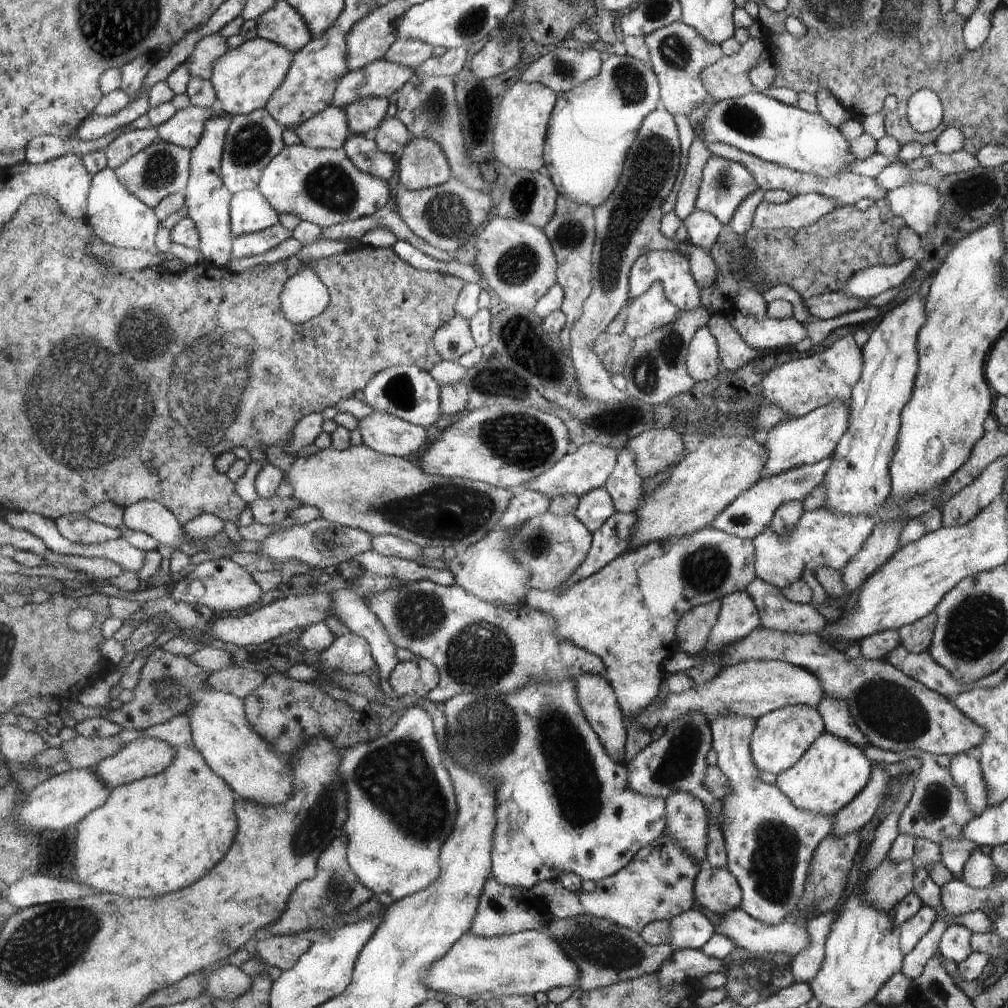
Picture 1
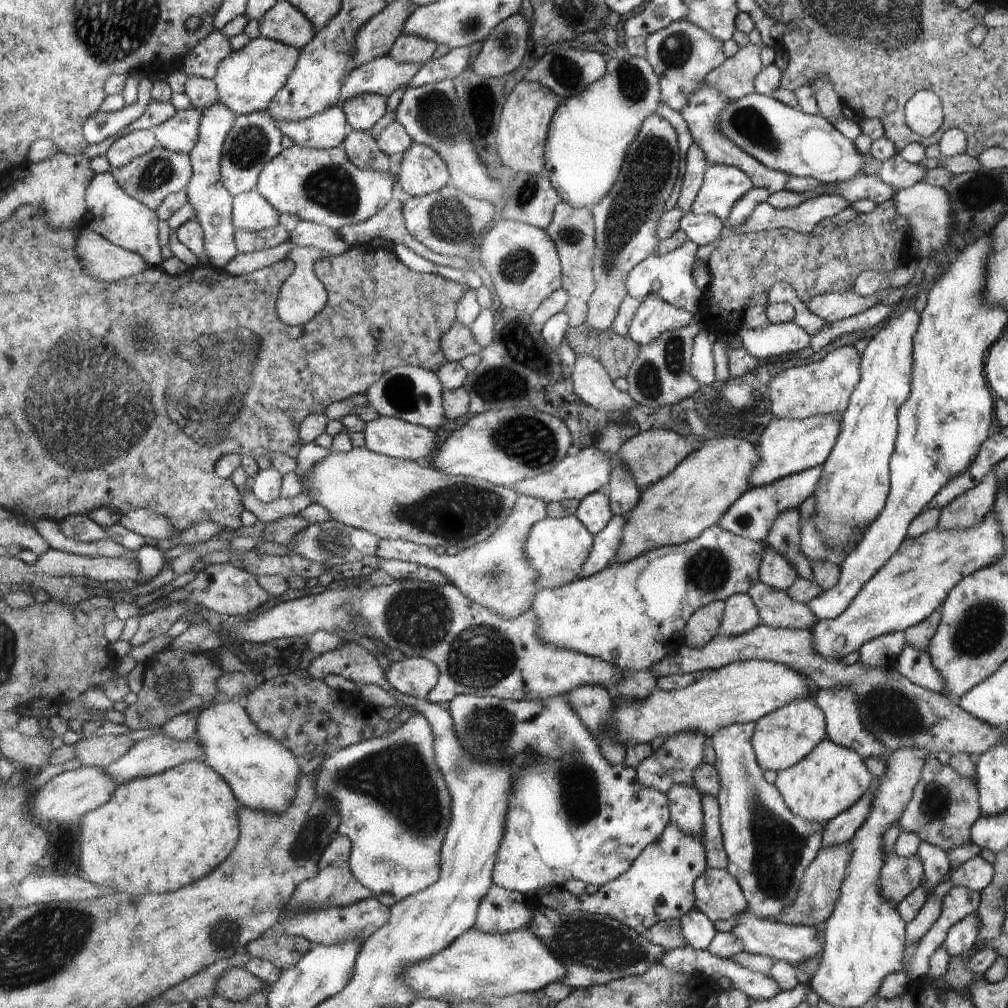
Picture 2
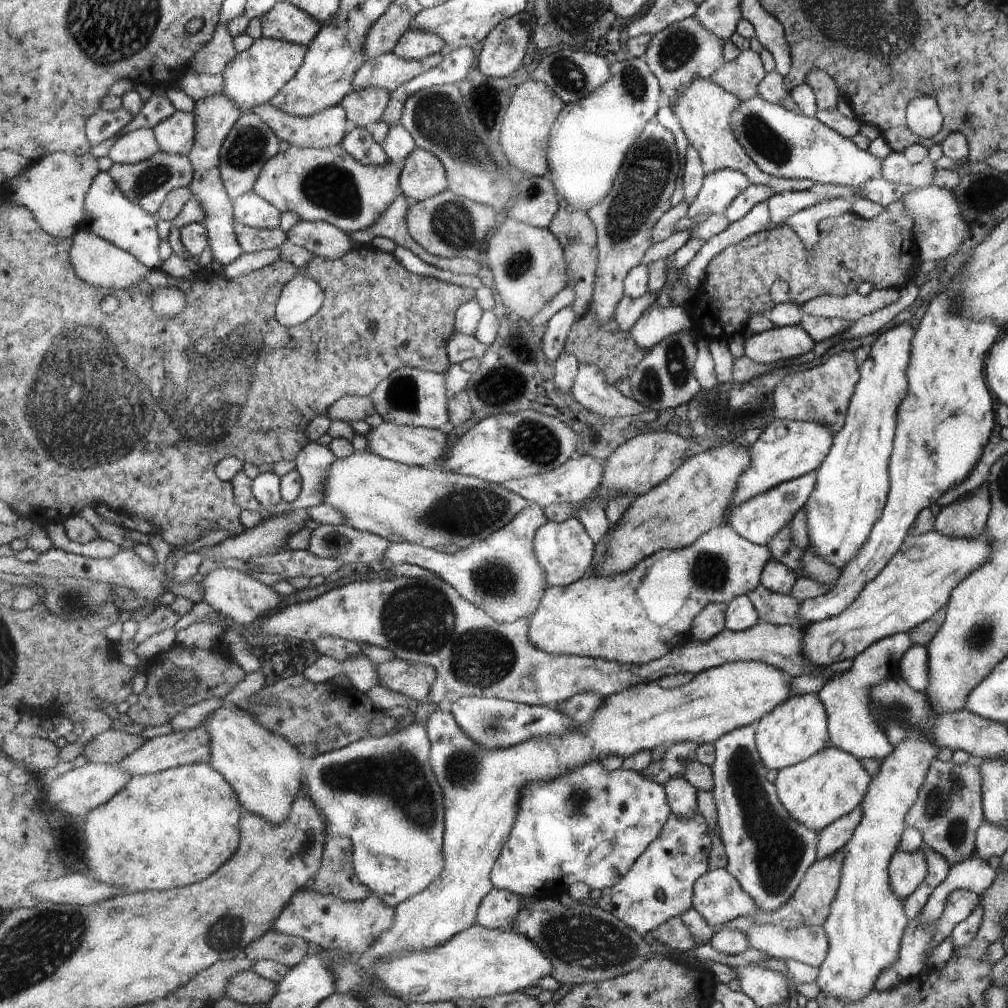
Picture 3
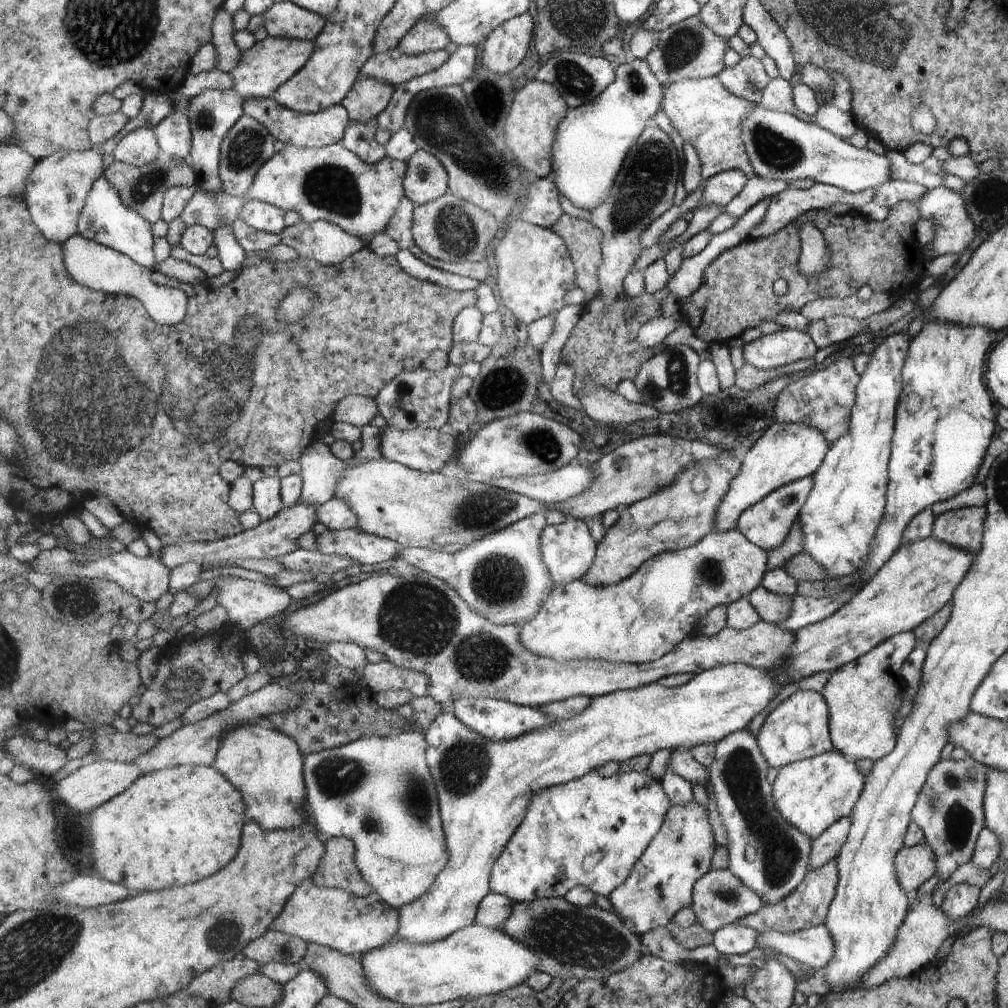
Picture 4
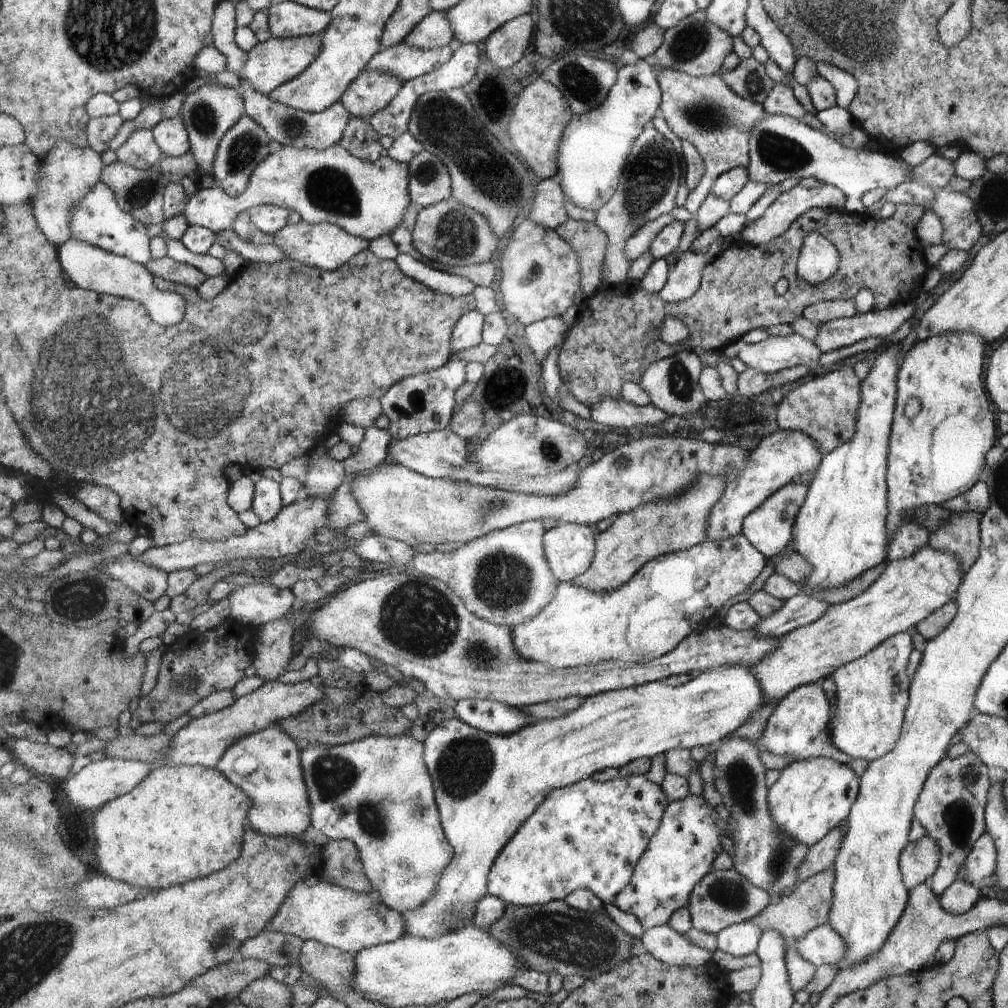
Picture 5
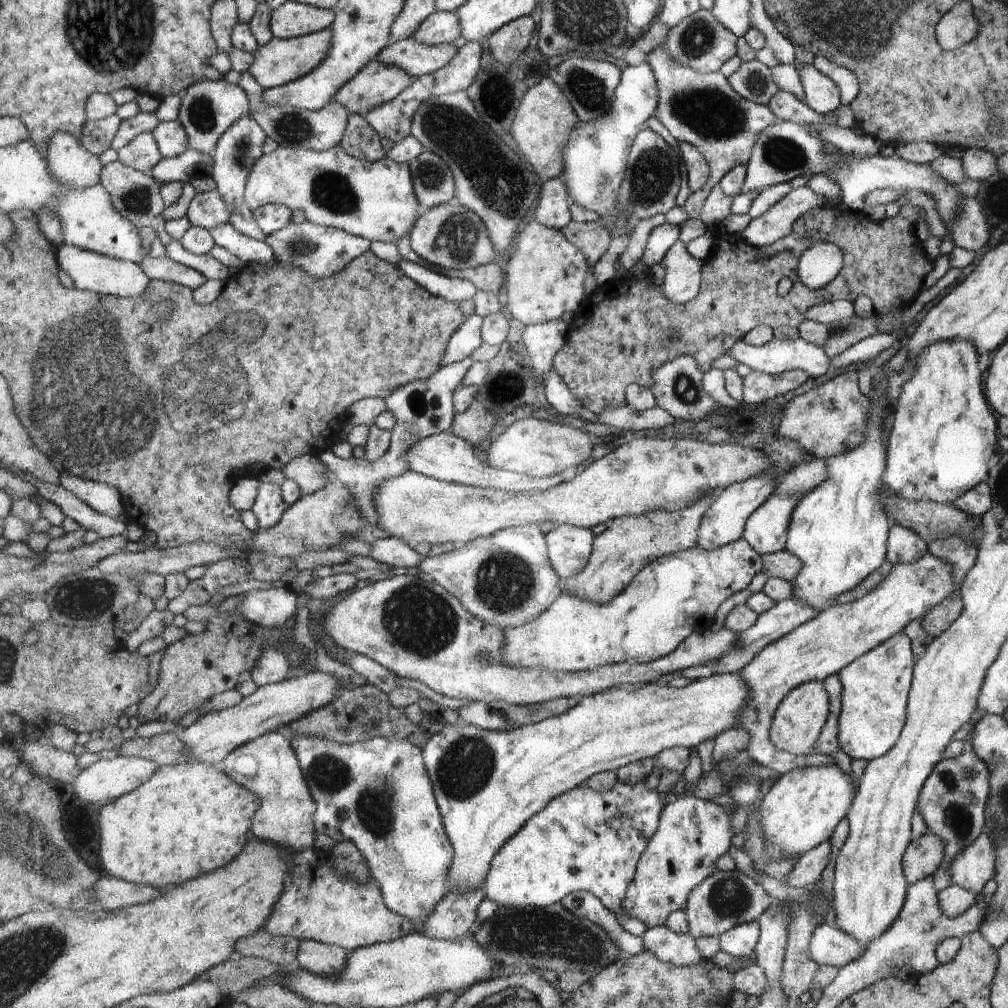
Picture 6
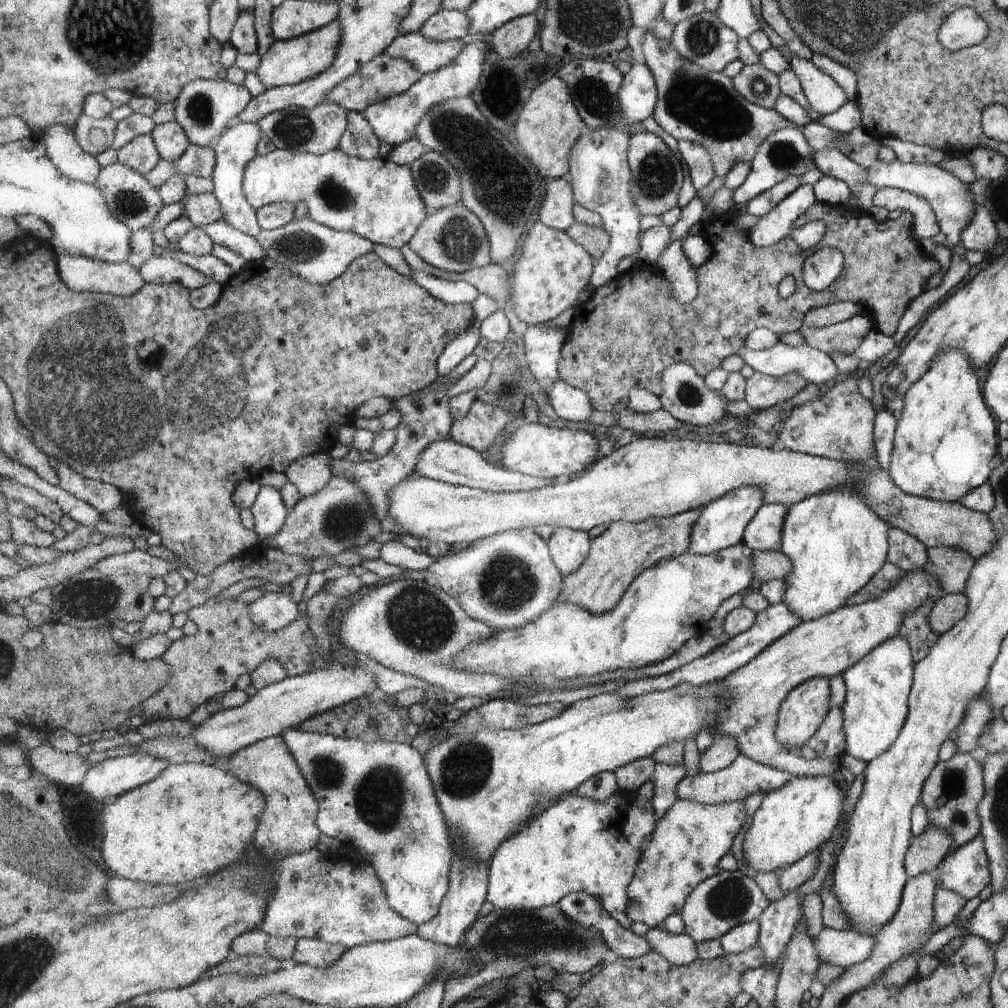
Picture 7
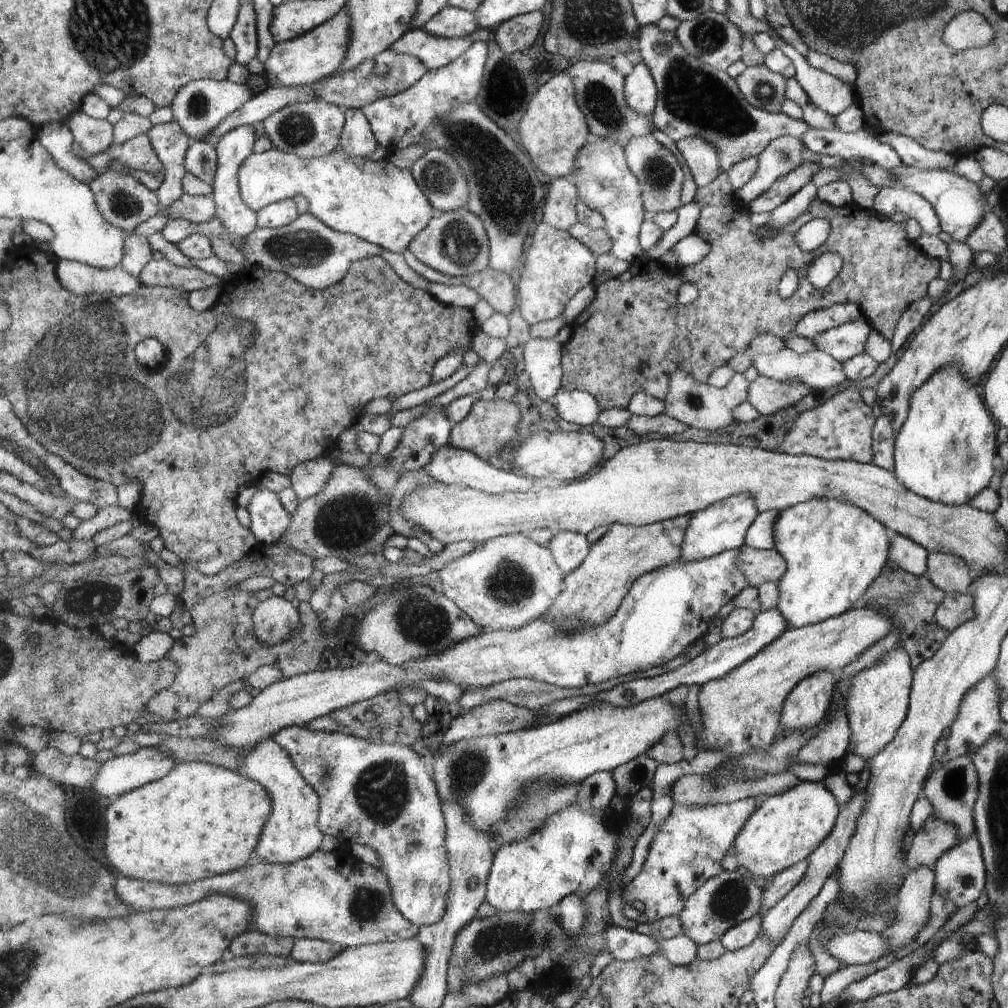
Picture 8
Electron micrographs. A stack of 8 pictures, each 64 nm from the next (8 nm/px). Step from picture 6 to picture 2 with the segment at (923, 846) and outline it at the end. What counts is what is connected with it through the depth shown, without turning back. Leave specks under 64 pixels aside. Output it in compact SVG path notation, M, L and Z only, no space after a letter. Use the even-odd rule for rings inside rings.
M889 852L879 870L879 894L883 900L897 904L903 900L922 881L923 868L917 856L899 858Z

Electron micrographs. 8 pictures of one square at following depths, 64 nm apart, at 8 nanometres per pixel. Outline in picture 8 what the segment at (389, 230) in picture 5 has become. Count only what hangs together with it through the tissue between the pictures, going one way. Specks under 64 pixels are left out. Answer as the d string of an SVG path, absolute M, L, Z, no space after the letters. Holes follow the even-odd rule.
M271 148L263 153L253 153L239 170L239 190L245 204L259 212L270 204L289 200L301 194L309 202L309 212L322 220L333 230L359 236L371 244L378 244L383 249L405 254L415 240L429 226L433 218L441 214L431 206L423 190L419 188L411 169L403 170L393 165L390 159L371 161L359 156L348 155L341 148L325 158L299 158L296 154ZM184 193L171 208L165 210L169 219L185 219L197 224L203 224L216 218L217 207L210 196L191 196Z

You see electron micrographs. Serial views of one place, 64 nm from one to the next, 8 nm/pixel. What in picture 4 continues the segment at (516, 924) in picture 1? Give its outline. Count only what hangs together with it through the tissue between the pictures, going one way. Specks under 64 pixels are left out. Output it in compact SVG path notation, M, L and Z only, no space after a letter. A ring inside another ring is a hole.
M490 892L481 901L476 923L490 929L501 929L513 912L513 904L511 898Z

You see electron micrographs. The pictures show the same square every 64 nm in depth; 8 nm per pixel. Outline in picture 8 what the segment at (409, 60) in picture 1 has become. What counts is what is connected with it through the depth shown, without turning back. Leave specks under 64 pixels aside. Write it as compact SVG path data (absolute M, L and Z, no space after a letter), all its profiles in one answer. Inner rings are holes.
M448 6L422 28L439 38L457 38L471 36L480 26L475 11Z

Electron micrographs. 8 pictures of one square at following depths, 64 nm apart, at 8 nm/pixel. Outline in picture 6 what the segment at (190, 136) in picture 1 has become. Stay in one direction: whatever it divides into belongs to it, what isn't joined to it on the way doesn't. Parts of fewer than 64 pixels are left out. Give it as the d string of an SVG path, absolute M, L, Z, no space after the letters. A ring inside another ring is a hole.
M165 121L152 132L165 158L179 156L189 150L190 138L181 121Z

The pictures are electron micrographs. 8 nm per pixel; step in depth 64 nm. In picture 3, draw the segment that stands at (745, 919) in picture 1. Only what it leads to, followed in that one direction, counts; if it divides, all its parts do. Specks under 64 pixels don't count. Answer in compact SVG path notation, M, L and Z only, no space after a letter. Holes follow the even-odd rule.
M765 924L742 932L750 943L749 948L777 960L795 960L819 968L827 956L827 938L819 925L784 929Z

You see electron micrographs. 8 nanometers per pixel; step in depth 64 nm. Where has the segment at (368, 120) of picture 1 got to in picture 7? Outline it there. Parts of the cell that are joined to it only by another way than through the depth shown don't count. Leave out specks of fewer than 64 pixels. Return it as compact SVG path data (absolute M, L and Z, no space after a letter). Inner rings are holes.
M379 54L369 64L363 66L357 74L353 74L347 80L337 84L329 94L327 101L343 106L345 110L363 112L366 108L377 102L389 100L407 92L414 84L423 78L423 72L419 72L409 60L405 58L391 58L389 54Z

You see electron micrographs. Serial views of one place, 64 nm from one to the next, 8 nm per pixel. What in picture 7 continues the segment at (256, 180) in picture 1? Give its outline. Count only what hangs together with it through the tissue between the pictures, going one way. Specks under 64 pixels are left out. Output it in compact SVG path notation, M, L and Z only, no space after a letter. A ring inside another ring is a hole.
M257 121L241 123L225 129L214 145L217 168L212 178L215 185L213 194L217 196L217 200L221 204L221 210L223 210L226 221L239 232L256 239L259 238L262 227L258 221L256 208L253 208L247 200L243 180L247 164L258 156L257 146L259 146L259 140L261 140L263 135L263 131Z

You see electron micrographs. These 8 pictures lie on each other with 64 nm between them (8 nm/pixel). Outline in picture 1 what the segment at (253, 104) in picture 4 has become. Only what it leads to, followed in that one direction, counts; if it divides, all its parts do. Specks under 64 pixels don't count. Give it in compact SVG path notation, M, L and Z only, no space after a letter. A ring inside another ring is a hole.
M331 105L326 108L322 113L317 114L307 122L303 122L301 126L289 128L295 130L297 136L301 138L301 142L305 146L310 146L316 149L341 149L344 148L347 139L353 134L348 121L347 111L345 108Z

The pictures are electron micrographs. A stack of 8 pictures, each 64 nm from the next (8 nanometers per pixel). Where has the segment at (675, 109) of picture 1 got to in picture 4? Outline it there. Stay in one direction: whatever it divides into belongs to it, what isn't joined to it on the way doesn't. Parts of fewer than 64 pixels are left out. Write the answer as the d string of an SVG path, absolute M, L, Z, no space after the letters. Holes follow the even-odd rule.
M699 15L670 26L661 31L659 36L659 46L647 56L646 61L650 63L651 70L659 82L662 82L662 86L669 86L683 78L700 79L715 76L724 67L725 54L730 48L727 38L715 34Z

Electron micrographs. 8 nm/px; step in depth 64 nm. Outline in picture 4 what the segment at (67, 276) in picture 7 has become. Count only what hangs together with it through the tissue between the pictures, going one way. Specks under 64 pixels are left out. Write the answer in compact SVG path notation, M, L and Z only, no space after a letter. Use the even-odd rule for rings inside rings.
M77 233L63 245L65 266L71 276L91 290L107 294L132 296L141 300L149 311L151 318L161 326L175 326L186 319L188 313L188 294L180 288L171 288L155 284L152 280L153 270L135 262L133 258L95 240L89 240Z

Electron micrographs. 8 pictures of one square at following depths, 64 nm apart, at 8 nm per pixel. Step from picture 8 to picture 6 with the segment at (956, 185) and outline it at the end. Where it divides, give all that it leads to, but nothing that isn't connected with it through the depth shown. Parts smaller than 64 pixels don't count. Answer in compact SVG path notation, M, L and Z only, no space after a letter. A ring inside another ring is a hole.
M781 120L781 122L775 122L775 124L767 126L755 138L754 148L750 152L750 160L746 164L746 180L743 182L743 189L739 194L751 192L753 189L760 191L762 188L781 184L781 182L789 182L789 180L801 175L821 175L839 186L839 190L841 190L839 202L846 209L851 209L857 213L863 210L864 196L874 190L925 192L935 200L935 212L937 212L937 216L939 216L939 220L945 228L943 238L928 250L931 262L933 261L932 257L936 257L938 254L948 255L953 250L953 242L951 242L951 234L949 234L947 224L953 220L953 216L959 208L959 200L963 198L963 194L959 194L953 184L947 184L928 165L905 162L894 154L889 158L883 158L883 156L875 154L875 156L858 160L854 159L853 156L842 155L841 153L827 154L827 152L823 152L823 143L819 138L805 132L803 125Z

